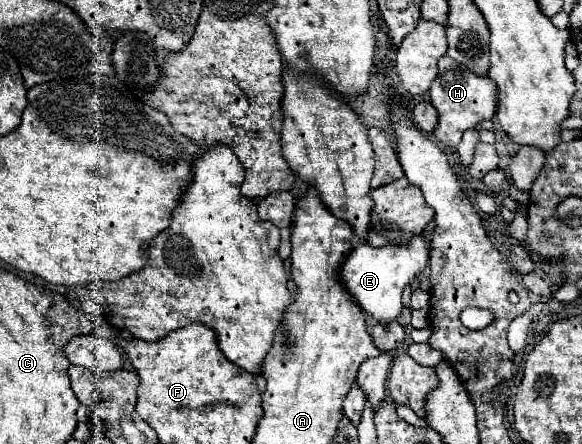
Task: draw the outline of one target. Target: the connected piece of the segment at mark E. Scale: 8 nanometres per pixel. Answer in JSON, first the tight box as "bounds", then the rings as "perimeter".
{"bounds":[338,235,430,321],"perimeter":[[[420,235],[410,241],[410,245],[388,245],[372,247],[368,243],[354,243],[352,251],[346,255],[338,269],[340,283],[346,287],[352,301],[376,321],[392,321],[402,311],[402,291],[408,283],[420,275],[430,259],[430,241]]]}

